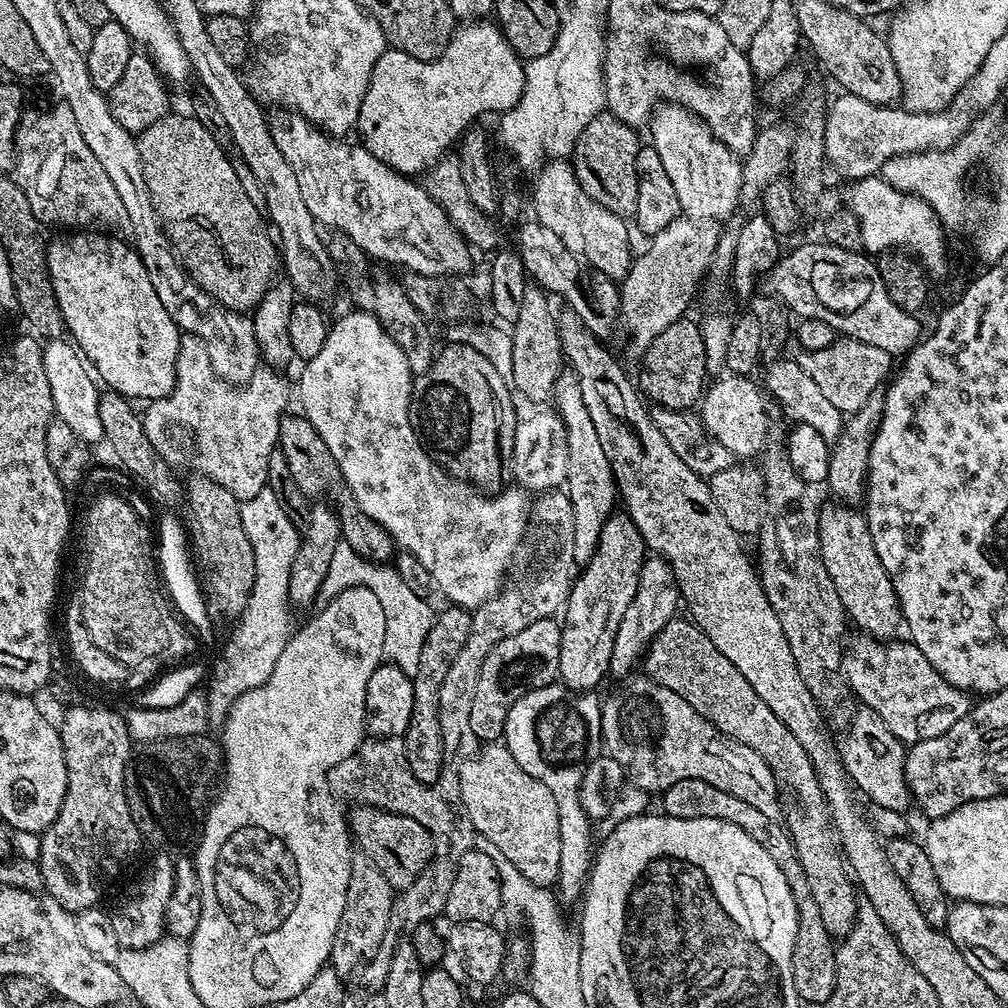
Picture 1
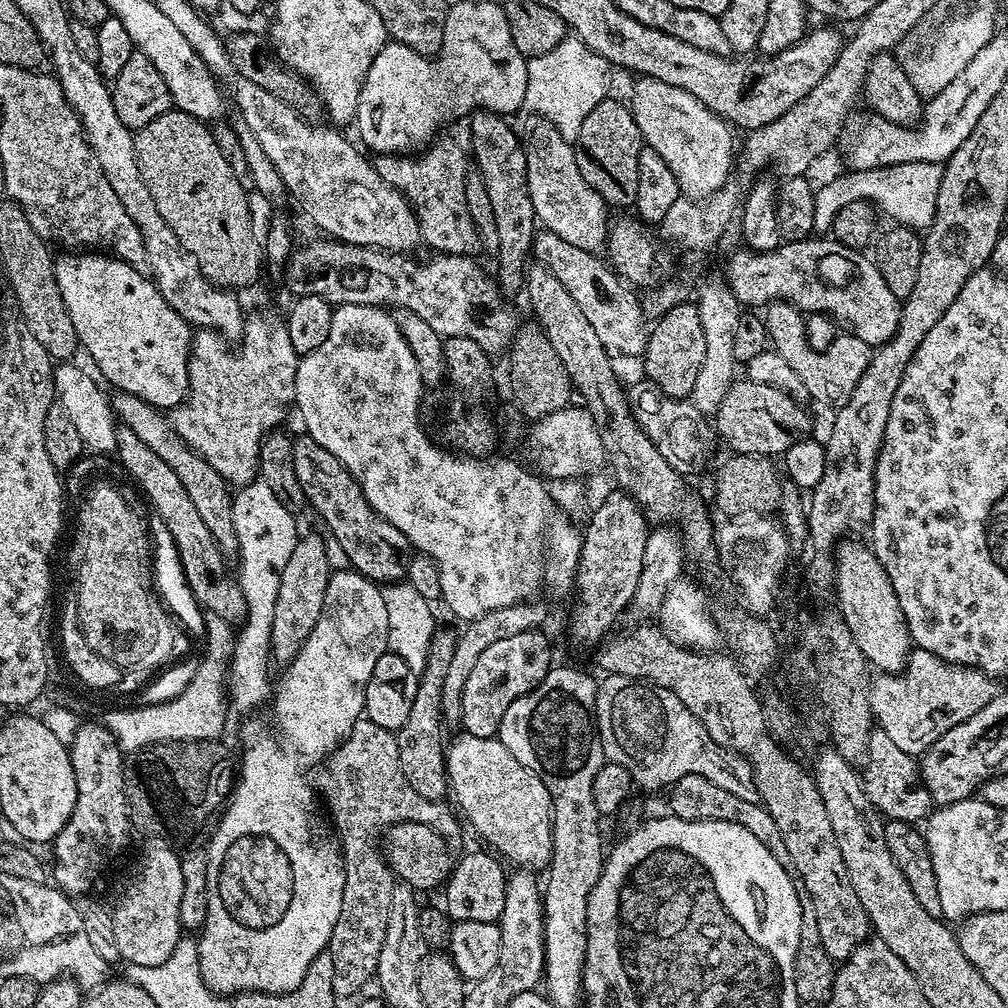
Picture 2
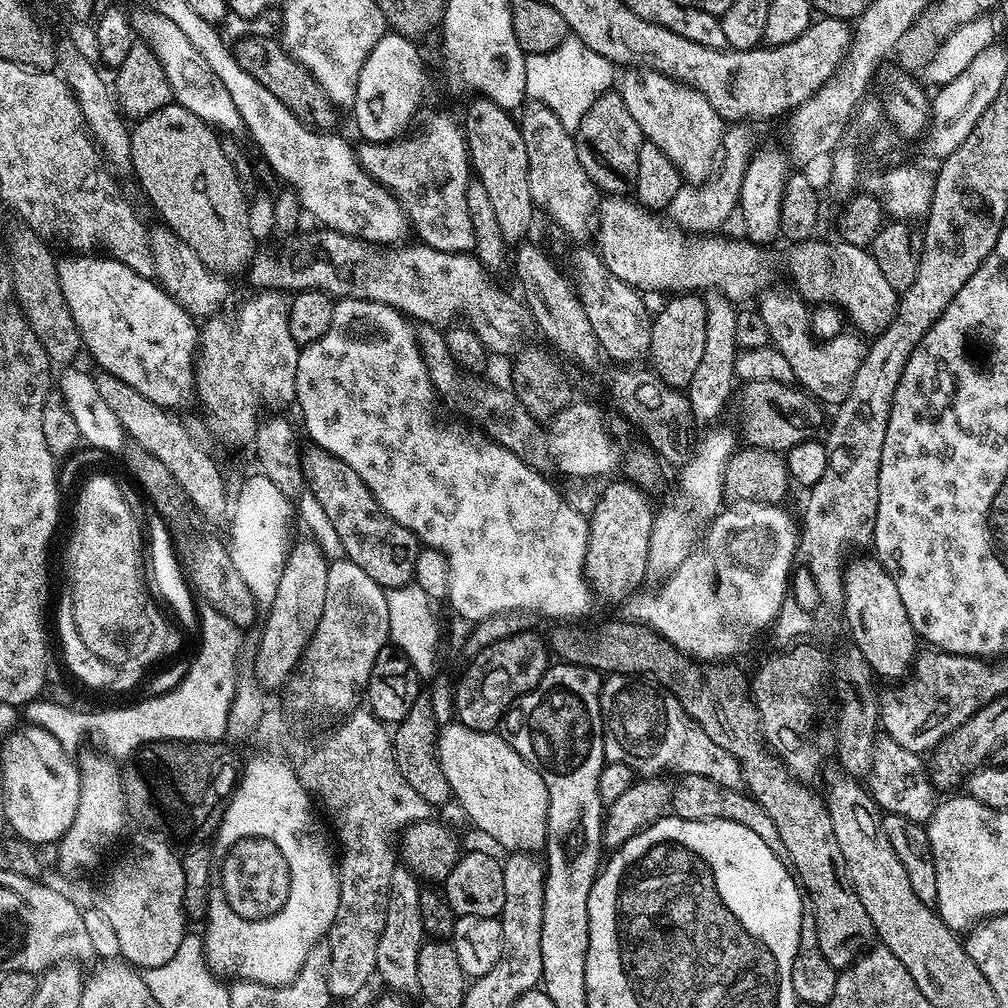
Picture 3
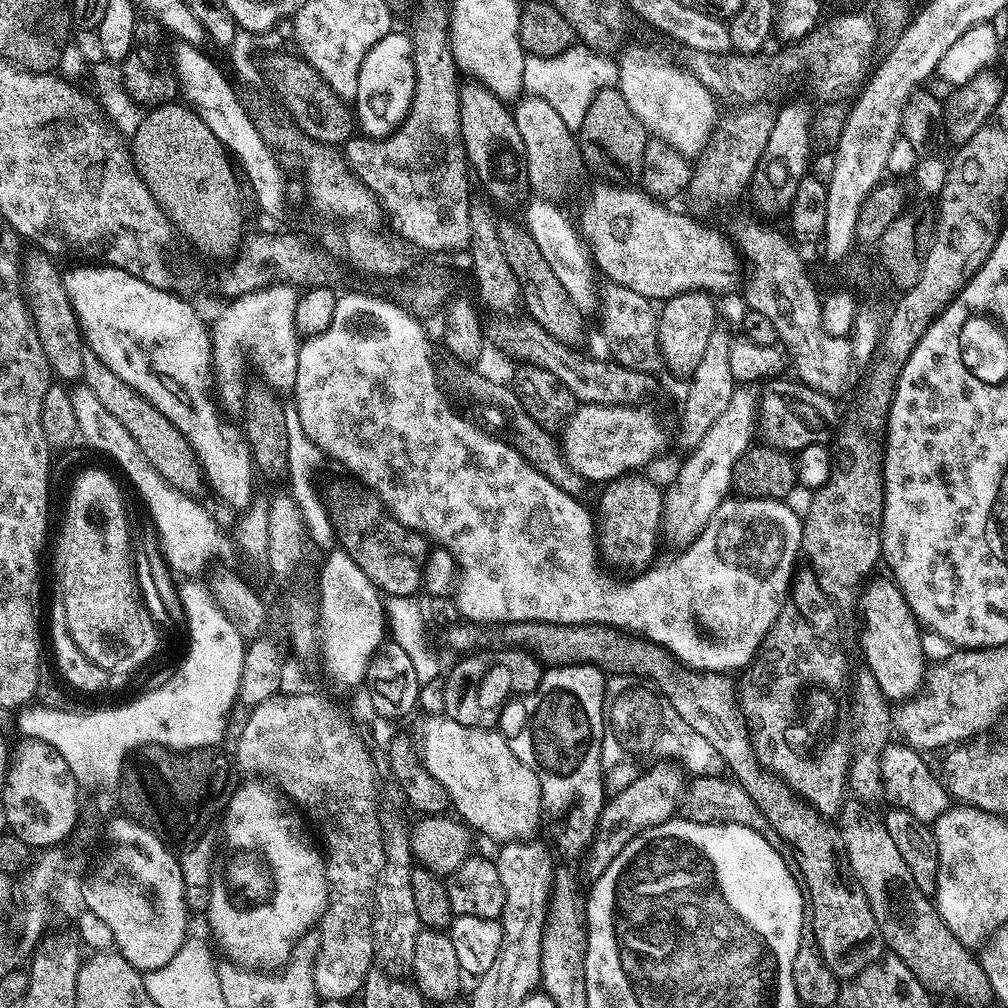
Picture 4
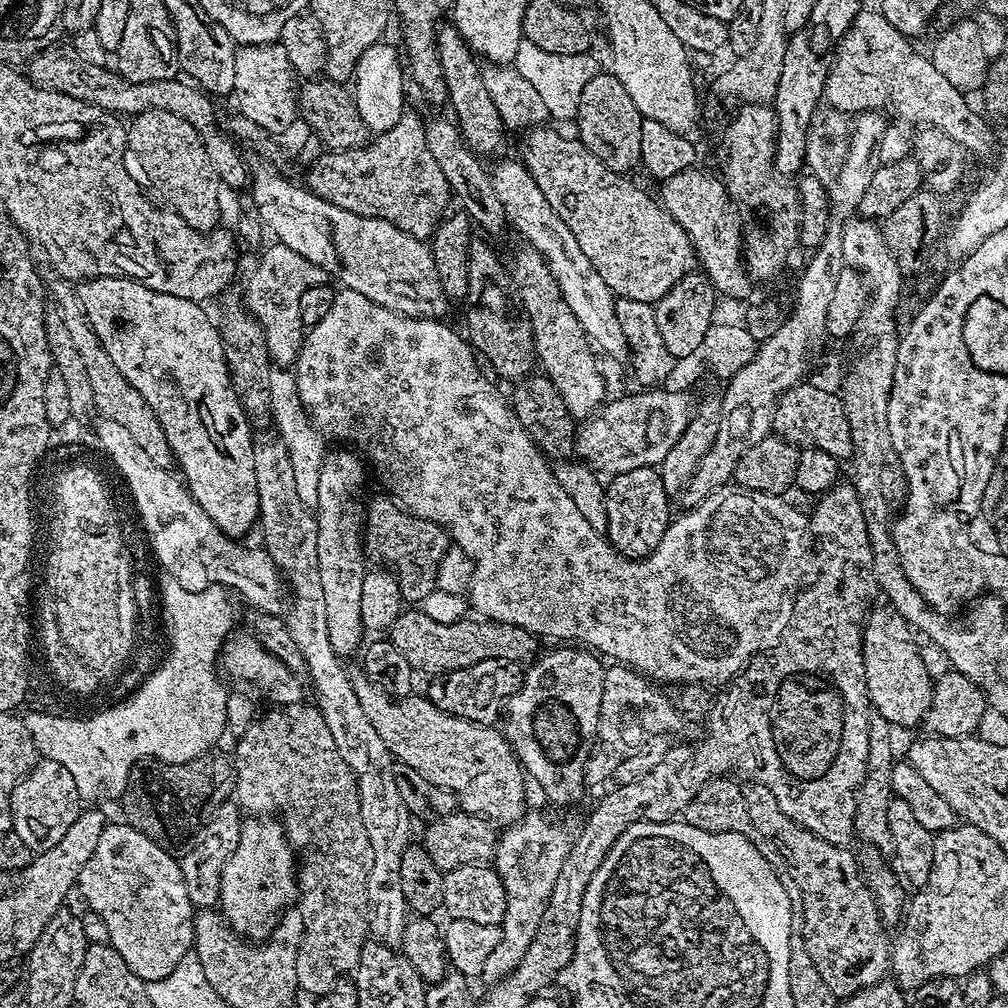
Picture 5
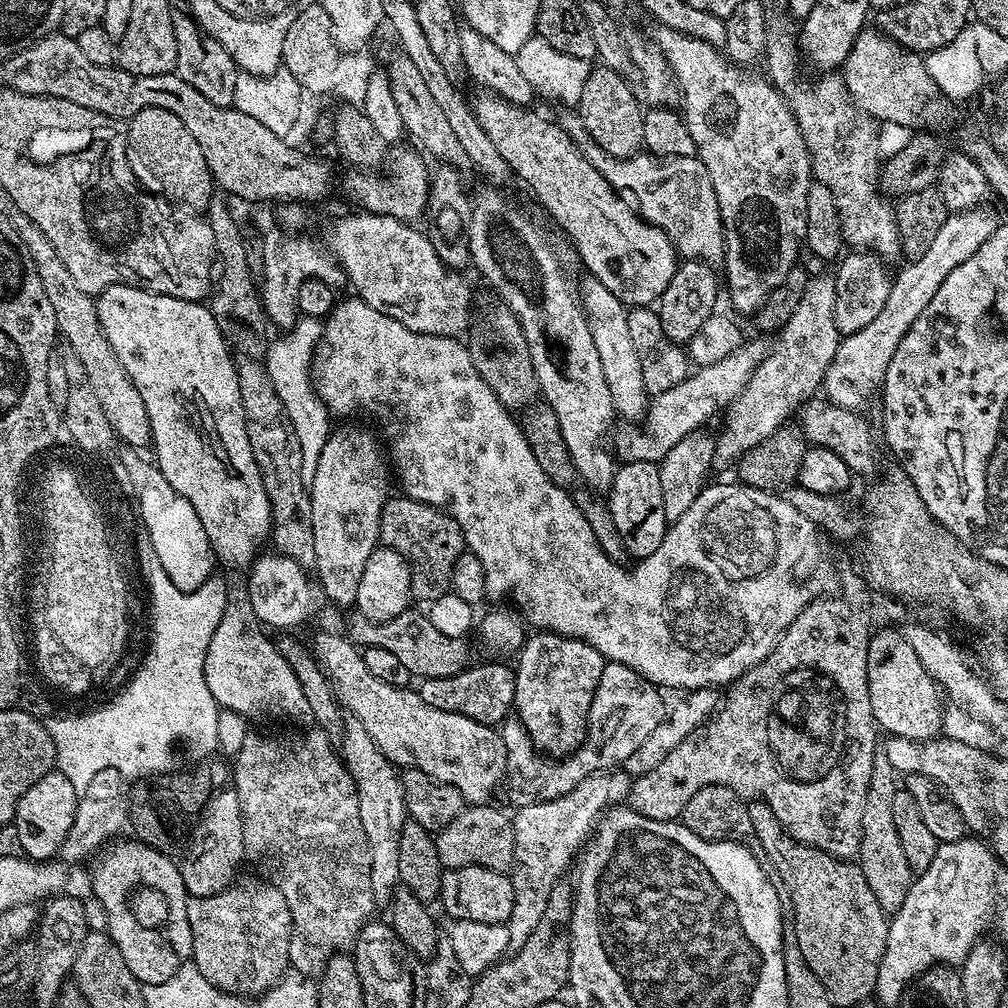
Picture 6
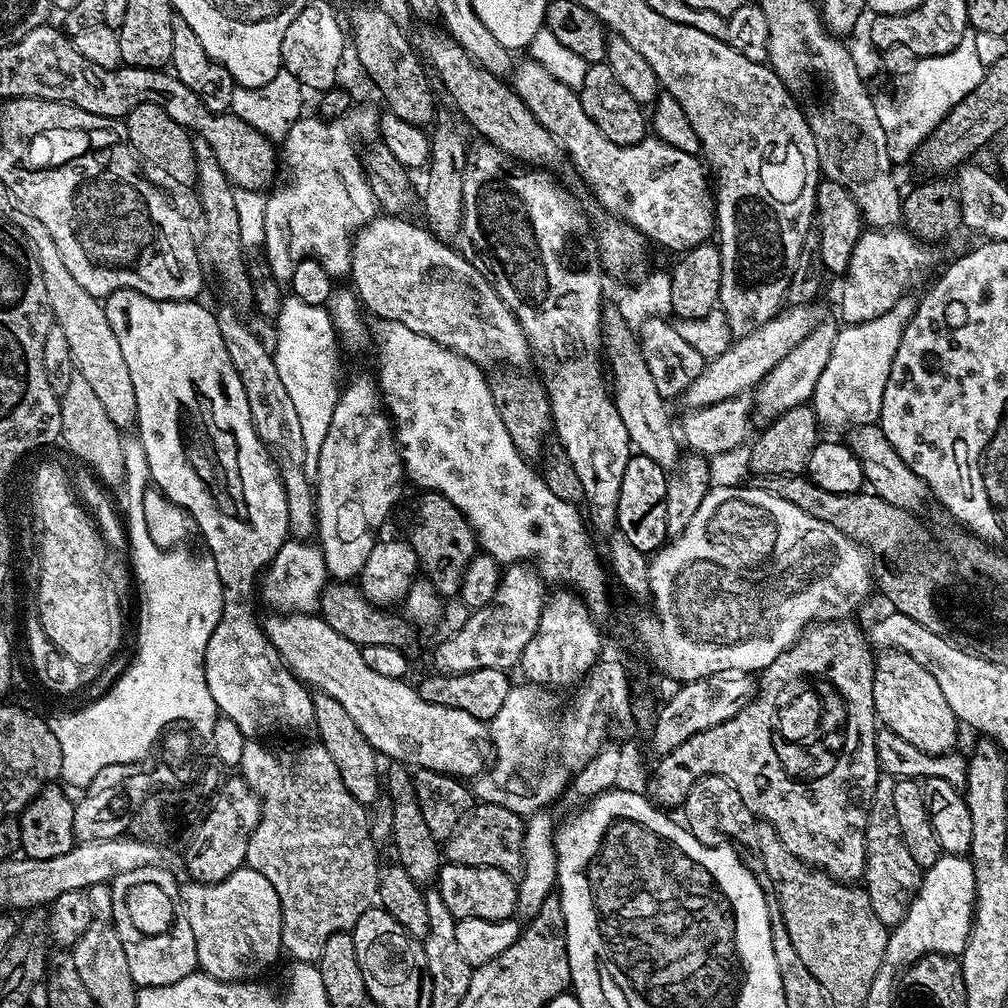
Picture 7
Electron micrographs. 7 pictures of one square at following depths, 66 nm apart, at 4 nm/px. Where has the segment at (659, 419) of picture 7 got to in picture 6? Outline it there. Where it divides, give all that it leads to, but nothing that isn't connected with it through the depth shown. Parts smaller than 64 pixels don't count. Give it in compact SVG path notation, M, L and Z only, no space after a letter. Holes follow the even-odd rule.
M587 277L586 284L579 287L578 295L584 308L584 315L590 326L591 337L594 346L597 347L598 356L601 359L603 377L606 378L610 388L612 404L617 413L630 422L638 422L643 415L647 415L650 408L650 397L645 392L645 380L642 378L641 359L631 341L627 307L606 290L597 279Z

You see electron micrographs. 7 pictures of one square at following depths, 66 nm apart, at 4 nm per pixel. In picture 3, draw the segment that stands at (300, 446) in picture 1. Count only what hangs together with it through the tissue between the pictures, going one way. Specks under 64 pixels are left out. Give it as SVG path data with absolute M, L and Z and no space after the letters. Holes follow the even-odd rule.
M315 446L310 450L302 464L304 483L330 517L346 559L354 562L354 566L360 567L365 574L370 574L380 588L387 590L411 585L416 579L416 563L422 547L420 539L406 530L406 526L394 522L394 518L378 506L366 482L362 482L342 458L334 458L334 454Z

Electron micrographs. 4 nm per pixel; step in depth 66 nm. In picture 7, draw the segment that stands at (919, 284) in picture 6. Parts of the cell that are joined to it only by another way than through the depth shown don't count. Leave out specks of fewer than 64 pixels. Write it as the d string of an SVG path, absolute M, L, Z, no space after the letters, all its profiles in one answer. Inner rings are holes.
M905 294L900 301L886 314L874 318L870 322L849 324L841 327L834 338L834 350L830 350L830 362L826 362L826 370L822 370L822 378L818 378L818 386L814 390L810 404L816 409L816 418L821 425L828 428L851 429L853 426L870 424L879 421L882 410L882 394L886 390L886 378L890 378L890 366L894 362L894 354L898 350L898 342L902 342L902 334L912 321L916 312L917 301Z

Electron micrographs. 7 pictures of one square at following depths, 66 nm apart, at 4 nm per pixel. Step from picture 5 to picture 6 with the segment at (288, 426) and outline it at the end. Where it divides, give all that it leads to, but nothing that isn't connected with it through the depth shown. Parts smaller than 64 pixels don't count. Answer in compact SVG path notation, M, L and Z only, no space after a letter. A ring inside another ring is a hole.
M300 316L295 326L287 329L278 340L273 339L269 343L268 351L262 357L263 366L268 371L268 377L274 382L274 390L284 407L290 431L298 438L298 446L302 450L302 478L305 482L311 482L314 478L322 446L326 446L330 435L330 413L312 384L312 356L323 332L324 324L321 321L309 316Z

